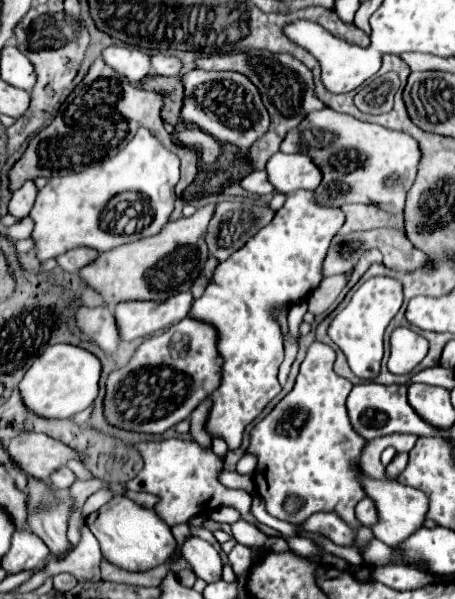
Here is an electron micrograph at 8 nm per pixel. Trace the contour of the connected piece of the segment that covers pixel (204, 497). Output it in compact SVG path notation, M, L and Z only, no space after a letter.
M170 438L170 440L156 440L156 442L138 442L134 448L140 452L142 460L146 462L146 488L148 490L160 490L162 492L150 492L160 498L158 506L154 508L160 518L170 524L182 524L188 522L192 516L210 516L214 510L222 506L232 506L242 514L242 520L254 524L268 536L280 538L278 532L272 532L264 524L260 524L248 508L252 506L252 496L246 490L230 490L224 484L220 484L218 476L224 470L222 460L212 452L200 448L192 440L180 440L180 438Z

